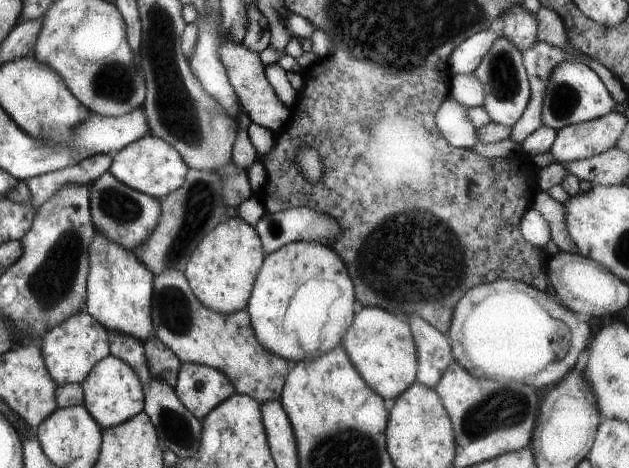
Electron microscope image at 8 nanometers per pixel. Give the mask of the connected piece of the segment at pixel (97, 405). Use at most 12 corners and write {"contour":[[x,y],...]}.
{"contour":[[113,354],[81,385],[83,405],[101,429],[144,408],[145,388]]}

